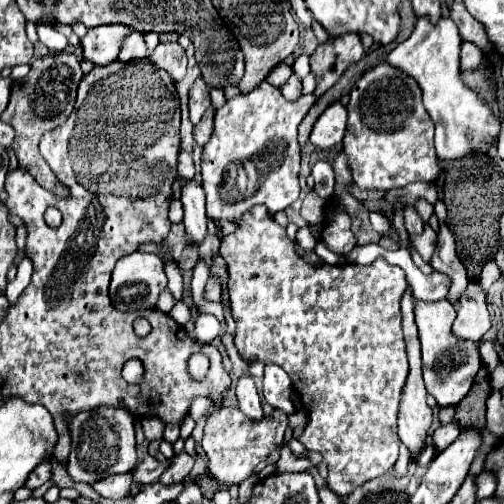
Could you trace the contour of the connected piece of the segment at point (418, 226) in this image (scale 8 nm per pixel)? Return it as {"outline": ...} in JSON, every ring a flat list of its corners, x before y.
{"outline":[[414,206,404,208,404,220,406,220,406,230,408,230,408,234,420,234,420,232,422,232,424,222,422,222,422,218,420,218,420,214,416,212]]}

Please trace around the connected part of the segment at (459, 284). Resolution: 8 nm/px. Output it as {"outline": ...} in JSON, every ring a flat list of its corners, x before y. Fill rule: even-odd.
{"outline":[[440,222,438,228,438,242,436,242,436,250,432,254,430,266,434,270,446,272,452,278,452,288,450,288,450,302,456,302,462,292,468,288,468,276,466,276,466,268,462,266,458,254,456,254,456,244,454,244,454,236,450,232,450,228,446,226,446,222]]}

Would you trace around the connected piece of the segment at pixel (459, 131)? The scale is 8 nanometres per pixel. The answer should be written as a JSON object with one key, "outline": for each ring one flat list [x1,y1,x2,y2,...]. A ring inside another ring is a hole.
{"outline":[[418,18,410,38,388,54,388,62,416,78,422,88,424,106,436,124,436,152,440,160,460,160,472,152,486,154,500,134,500,120,494,116,490,104,462,82,458,54,460,34,450,18,440,18,438,24]]}

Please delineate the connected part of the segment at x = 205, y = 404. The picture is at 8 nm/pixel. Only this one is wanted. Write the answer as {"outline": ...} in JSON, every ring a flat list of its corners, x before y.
{"outline":[[196,398,196,400,192,400,192,406,190,406,190,416,192,416,194,420,198,420,200,416,210,414,210,410,212,410,212,402,210,402,208,398]]}

